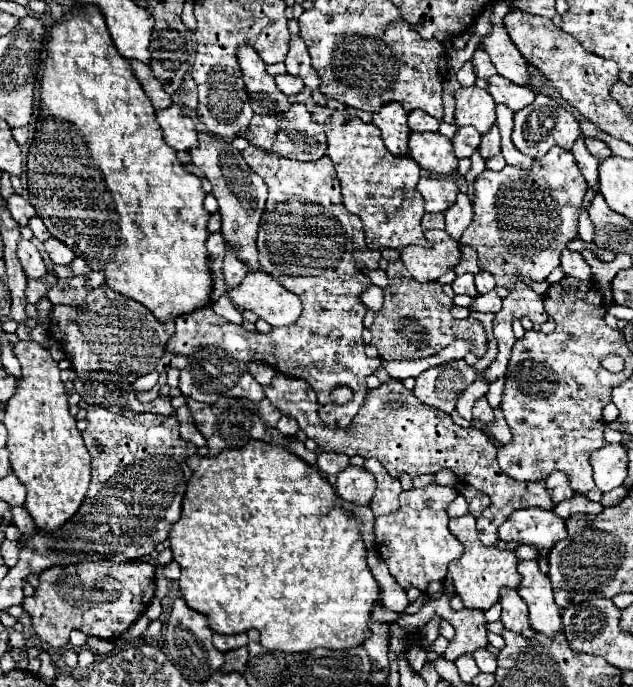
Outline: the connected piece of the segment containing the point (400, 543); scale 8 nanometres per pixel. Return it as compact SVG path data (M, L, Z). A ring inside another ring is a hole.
M426 485L420 489L410 489L400 495L400 509L394 515L380 515L374 521L376 547L380 557L390 569L390 575L398 585L408 591L410 587L428 591L432 581L444 581L448 563L462 557L462 543L448 529L448 505L458 497L454 487Z

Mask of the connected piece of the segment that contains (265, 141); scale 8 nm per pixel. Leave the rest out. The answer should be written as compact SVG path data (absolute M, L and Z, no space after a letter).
M290 105L284 115L254 115L248 131L244 131L244 139L248 139L254 147L264 149L266 153L276 153L296 161L316 161L326 153L326 135L322 125L310 119L310 113L304 105Z

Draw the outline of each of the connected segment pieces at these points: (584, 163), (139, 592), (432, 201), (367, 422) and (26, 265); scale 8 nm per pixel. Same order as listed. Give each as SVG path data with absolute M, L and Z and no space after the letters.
M580 137L578 141L576 141L576 147L572 147L572 153L574 153L574 157L576 157L576 161L578 161L578 167L580 167L580 171L582 171L582 175L584 175L584 179L588 181L588 187L594 191L594 193L598 193L600 189L598 189L598 159L594 159L590 153L588 153L588 149L584 147L584 137Z
M104 561L50 567L38 575L40 585L32 597L24 597L22 609L30 615L34 633L54 649L68 643L70 631L80 629L100 639L118 639L154 597L154 567L144 561L106 567Z
M422 177L418 181L418 191L422 193L426 201L426 211L428 213L444 213L448 207L456 203L458 187L450 177Z
M276 373L272 383L264 387L264 395L284 415L294 417L300 429L310 439L316 441L320 451L344 453L348 457L354 457L354 455L374 457L384 465L384 469L394 479L398 479L404 473L414 479L418 475L436 473L440 469L454 471L456 477L464 479L466 485L472 485L490 497L490 505L486 507L486 511L482 511L476 523L478 539L484 545L496 543L498 527L516 509L528 509L528 507L552 509L554 507L544 481L518 483L516 479L510 479L498 467L496 447L482 431L478 431L476 427L462 429L460 425L454 425L450 415L418 403L412 391L408 391L398 379L390 379L388 383L382 383L378 389L370 389L362 409L346 429L330 429L326 427L326 423L322 423L322 419L318 417L318 399L314 395L314 389L304 379L294 379L294 377Z
M20 239L18 247L16 247L16 255L18 255L18 259L22 263L22 269L24 269L24 273L26 273L28 279L40 279L42 275L48 273L46 267L44 267L42 257L38 253L38 249L30 241Z

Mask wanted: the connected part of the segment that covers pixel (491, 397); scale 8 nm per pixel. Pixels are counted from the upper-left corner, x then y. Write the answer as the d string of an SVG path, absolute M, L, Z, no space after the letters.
M502 377L502 379L496 379L496 381L490 385L490 391L488 391L488 395L486 395L490 407L498 407L498 405L500 405L502 389L504 389L504 377Z

